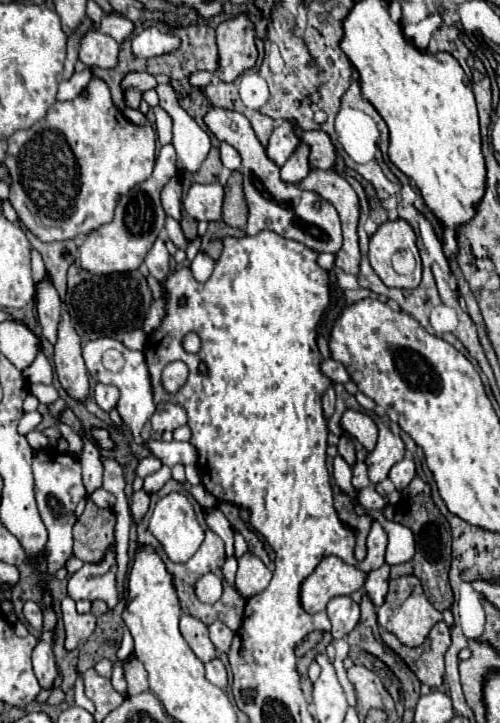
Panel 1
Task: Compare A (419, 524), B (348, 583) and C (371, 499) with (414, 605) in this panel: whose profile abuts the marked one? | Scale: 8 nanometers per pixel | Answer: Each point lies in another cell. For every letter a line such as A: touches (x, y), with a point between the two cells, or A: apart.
A: touches (422, 588)
B: apart
C: apart

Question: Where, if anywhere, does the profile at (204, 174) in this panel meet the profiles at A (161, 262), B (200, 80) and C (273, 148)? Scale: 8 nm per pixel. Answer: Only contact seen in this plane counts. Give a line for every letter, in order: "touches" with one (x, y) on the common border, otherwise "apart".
A: apart
B: apart
C: apart

